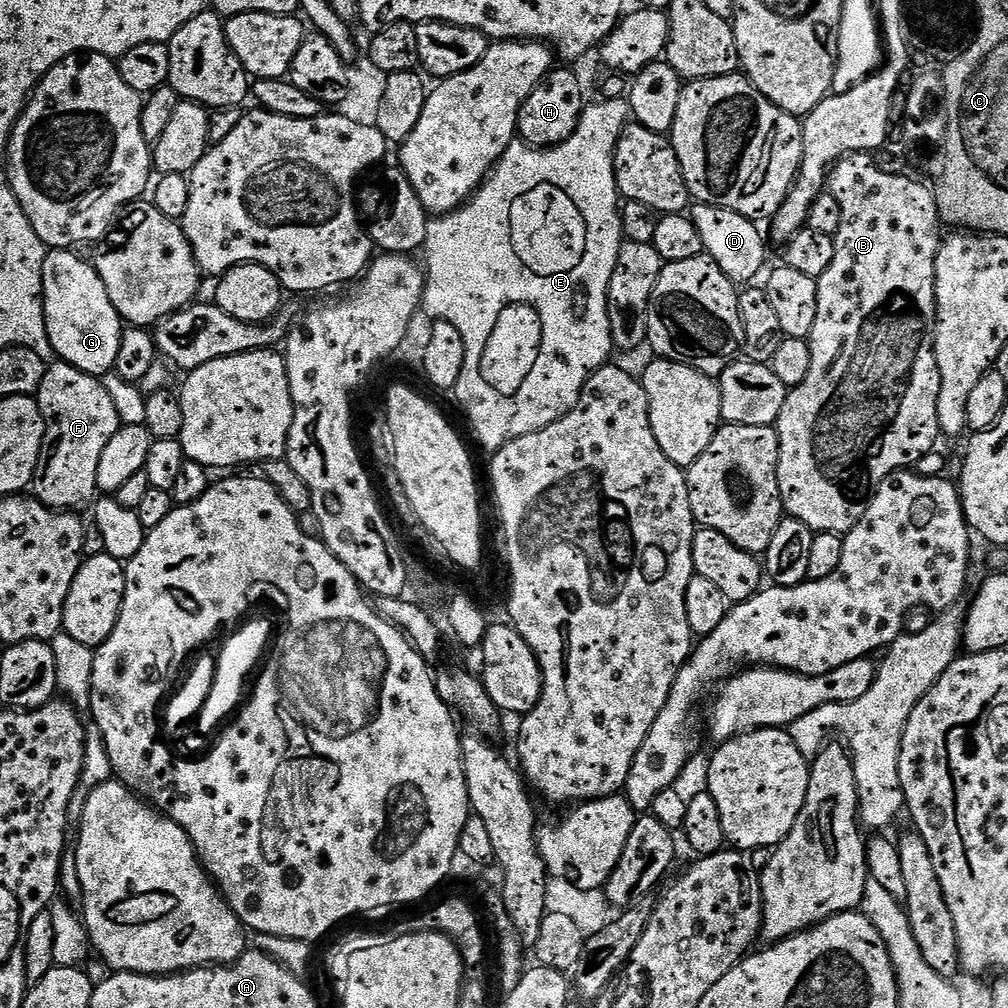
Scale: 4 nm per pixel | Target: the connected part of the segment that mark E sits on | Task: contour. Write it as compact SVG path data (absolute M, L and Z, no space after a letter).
M601 99L598 104L589 103L585 107L584 113L580 115L578 126L574 130L574 134L570 138L566 138L562 143L555 144L553 148L534 148L531 144L523 142L513 142L506 151L502 154L502 158L496 163L496 167L488 174L487 180L476 189L471 200L462 207L456 208L453 212L449 212L447 216L436 216L429 219L428 229L426 230L426 242L422 249L422 257L424 256L423 263L426 265L426 279L424 282L424 298L422 301L422 312L430 316L433 321L445 320L462 336L462 342L465 343L465 366L461 372L461 377L454 389L454 396L460 399L460 404L464 407L464 412L468 415L468 420L472 423L472 428L476 431L476 436L480 439L480 444L484 448L489 448L489 453L495 454L509 444L511 440L522 438L526 434L534 434L538 430L542 430L546 426L550 426L558 418L562 418L569 410L580 400L580 395L584 389L584 384L588 380L591 373L597 372L603 368L605 364L609 363L611 352L614 352L614 345L612 343L612 331L610 330L610 318L608 317L608 287L610 286L610 278L616 273L616 263L618 262L618 254L620 253L620 246L622 243L622 233L620 230L620 205L622 197L620 191L616 188L616 179L614 178L614 154L616 153L616 143L622 134L624 125L630 116L630 109L623 99L621 100L603 100Z

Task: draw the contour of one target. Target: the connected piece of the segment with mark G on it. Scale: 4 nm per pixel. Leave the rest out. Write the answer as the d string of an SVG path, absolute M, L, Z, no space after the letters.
M52 250L44 260L44 335L63 363L104 378L115 369L125 325L114 310L114 302L110 302L110 294L106 294L95 263L87 264L76 254L72 250Z

